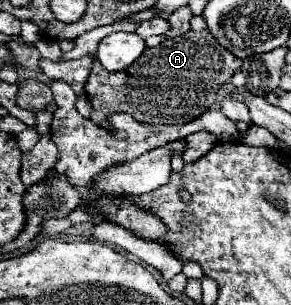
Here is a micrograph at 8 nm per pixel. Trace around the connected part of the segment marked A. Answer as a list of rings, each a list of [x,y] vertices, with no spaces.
[[[188,31],[166,39],[154,49],[146,49],[140,59],[128,67],[128,75],[126,71],[110,73],[102,63],[94,61],[84,87],[92,105],[90,119],[100,127],[106,125],[112,113],[130,113],[140,123],[184,125],[216,103],[218,89],[240,69],[240,63],[242,61],[226,51],[210,31]]]

